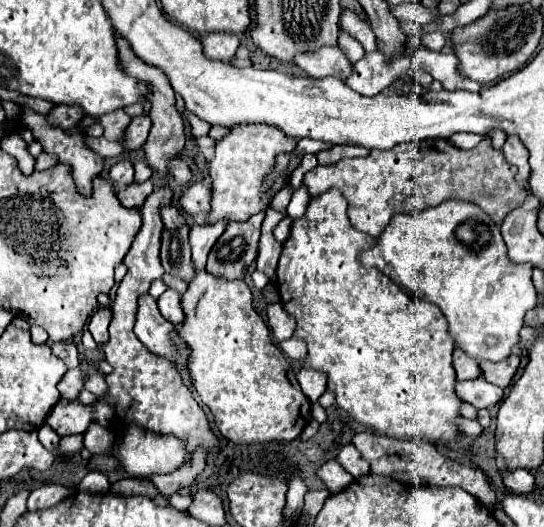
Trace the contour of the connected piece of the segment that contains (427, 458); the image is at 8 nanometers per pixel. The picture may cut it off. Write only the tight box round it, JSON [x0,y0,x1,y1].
[352,434,496,508]

